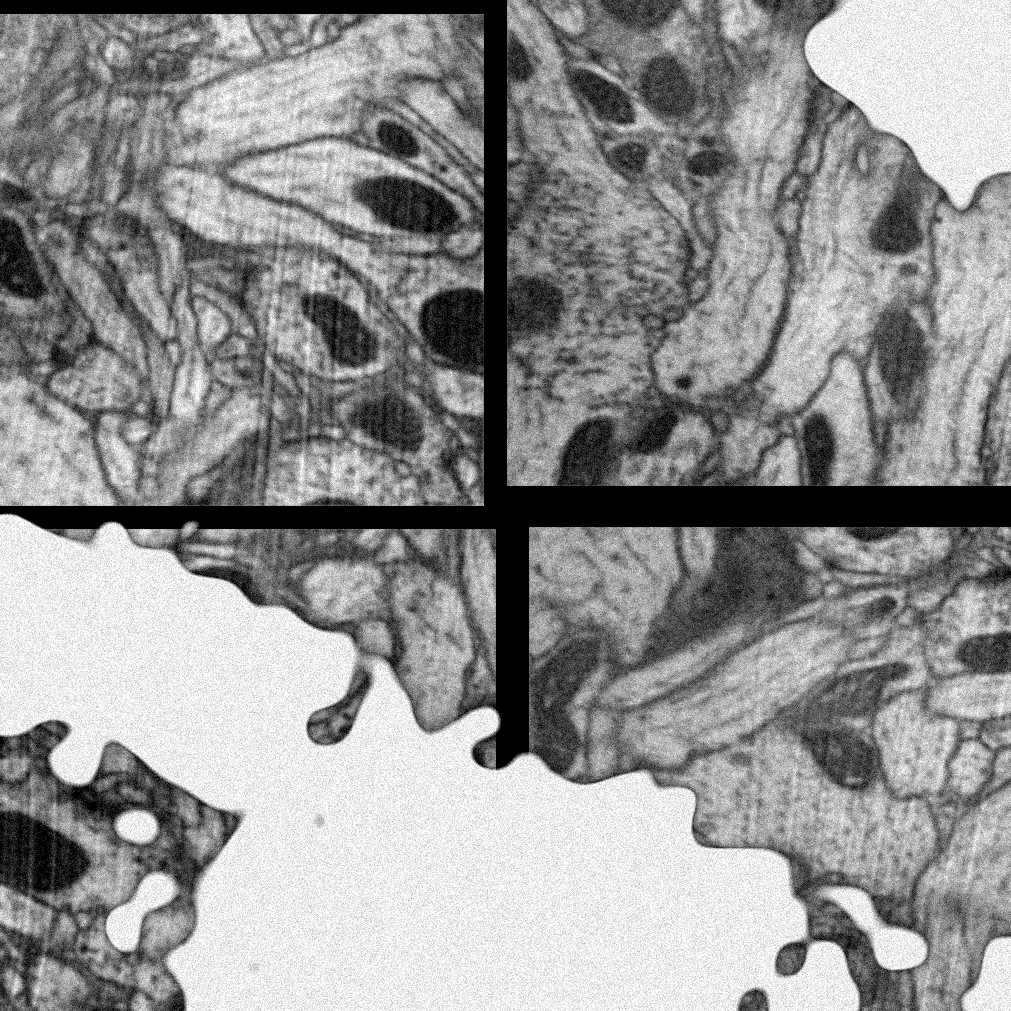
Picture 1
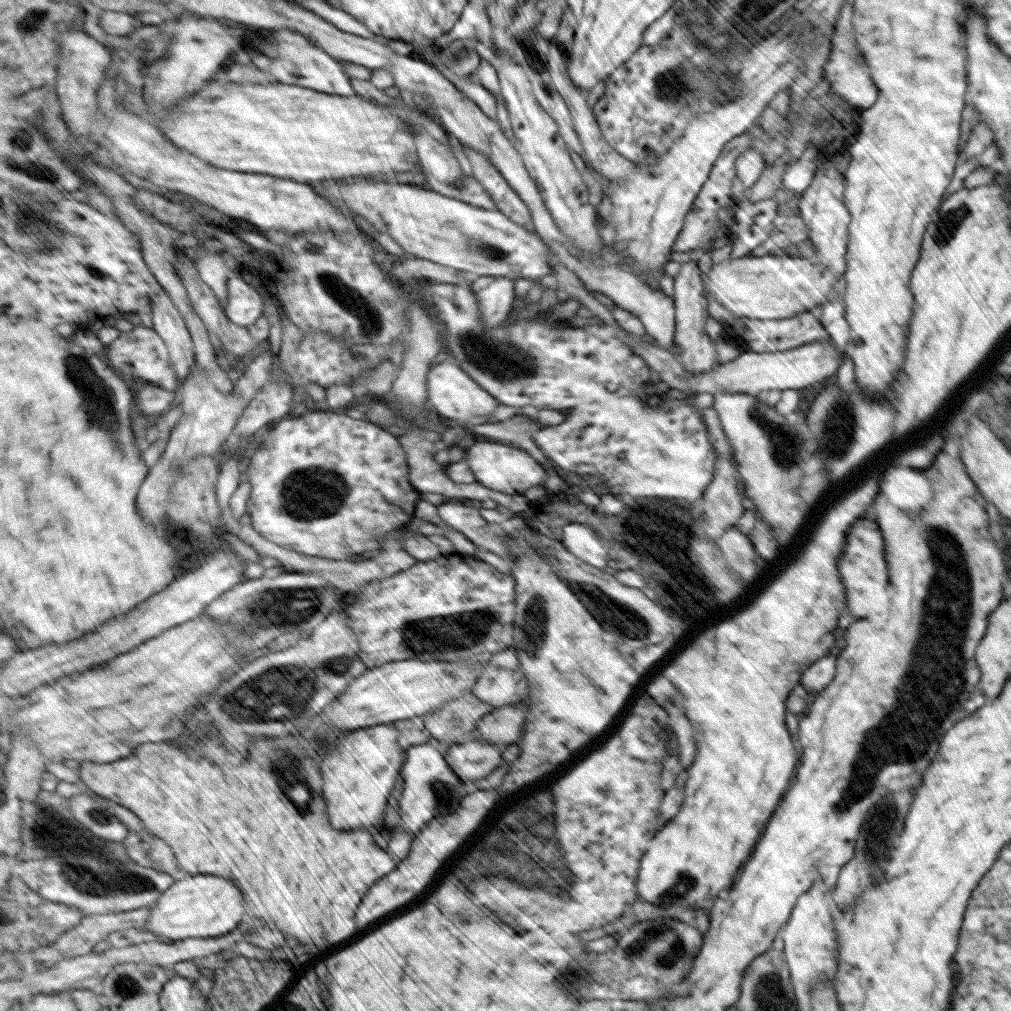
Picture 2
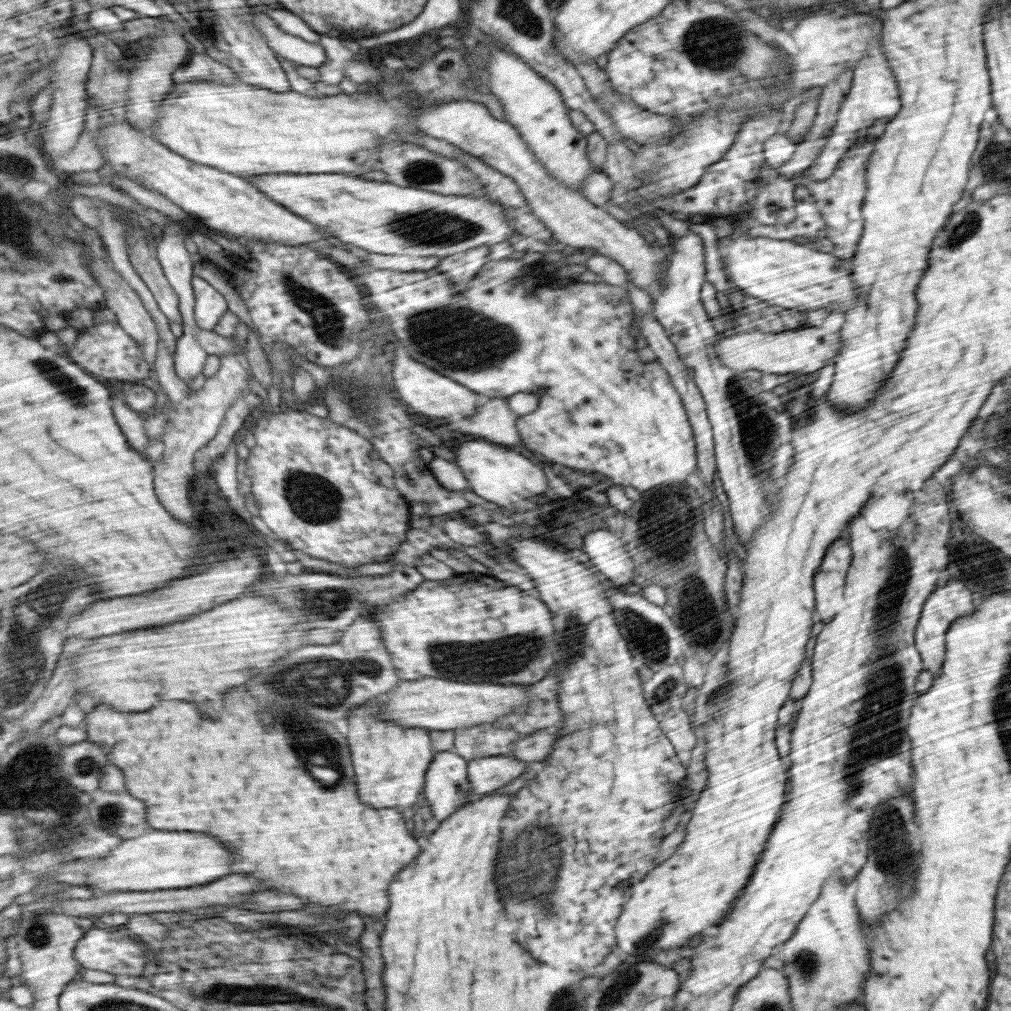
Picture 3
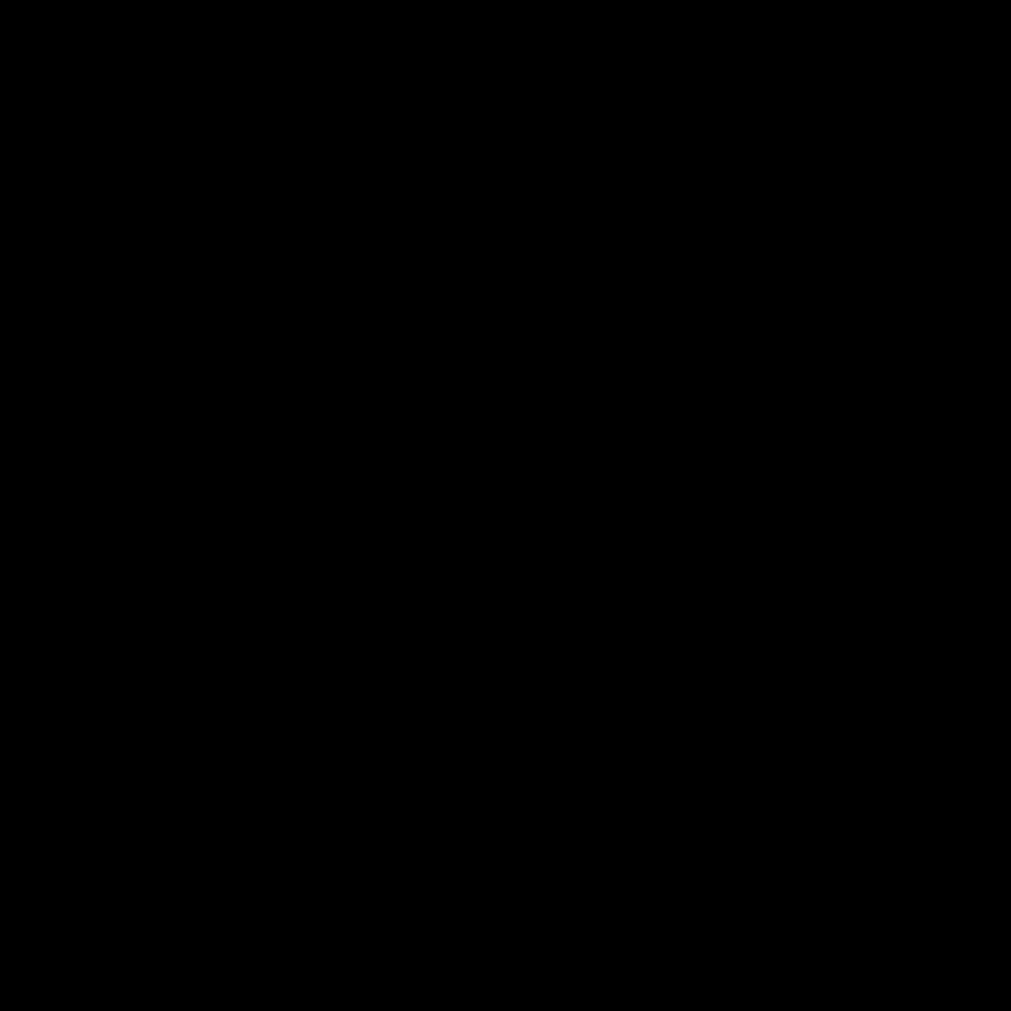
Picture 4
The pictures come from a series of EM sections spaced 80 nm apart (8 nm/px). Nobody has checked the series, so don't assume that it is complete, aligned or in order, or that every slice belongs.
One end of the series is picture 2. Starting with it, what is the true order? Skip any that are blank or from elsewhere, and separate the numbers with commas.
2, 3, 1

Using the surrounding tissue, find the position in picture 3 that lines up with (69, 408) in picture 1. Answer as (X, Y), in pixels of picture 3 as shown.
(85, 375)

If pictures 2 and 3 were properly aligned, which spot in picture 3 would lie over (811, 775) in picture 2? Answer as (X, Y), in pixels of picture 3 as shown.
(801, 787)

